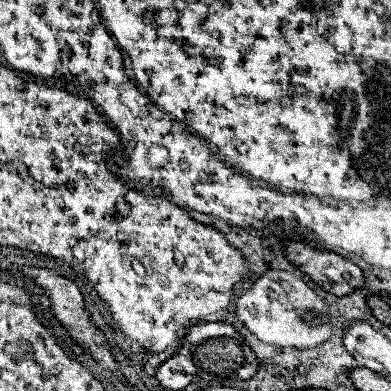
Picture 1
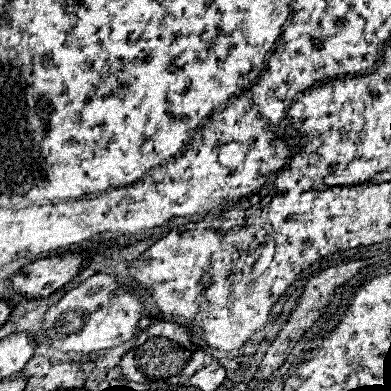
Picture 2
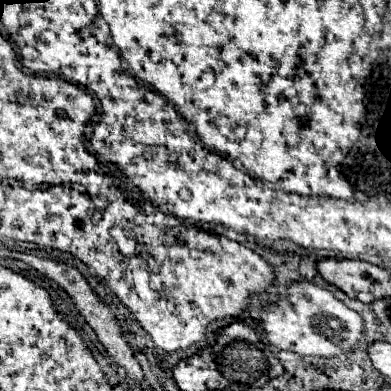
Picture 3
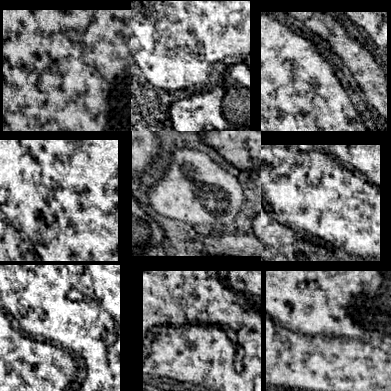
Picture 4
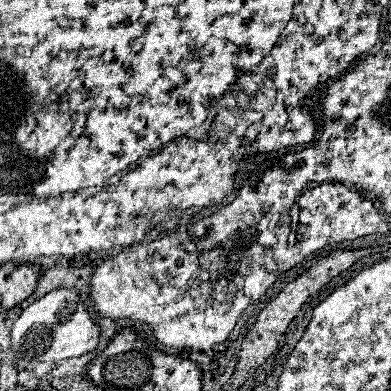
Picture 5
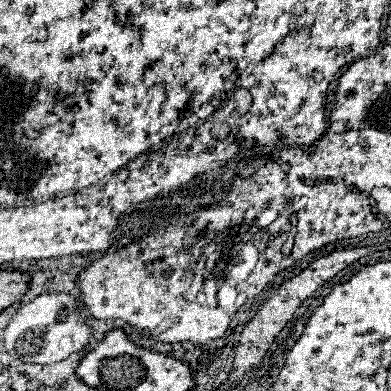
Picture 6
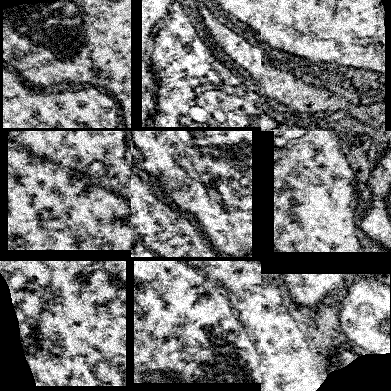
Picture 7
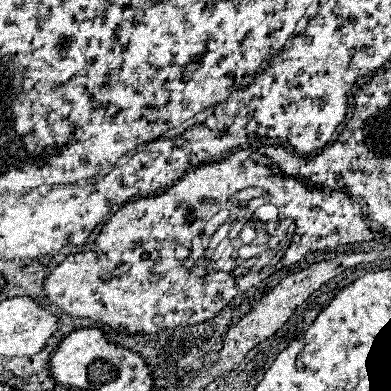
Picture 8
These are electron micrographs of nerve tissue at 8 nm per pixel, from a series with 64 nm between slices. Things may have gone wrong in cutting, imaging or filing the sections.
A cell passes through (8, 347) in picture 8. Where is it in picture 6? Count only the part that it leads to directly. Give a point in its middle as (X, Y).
(50, 329)

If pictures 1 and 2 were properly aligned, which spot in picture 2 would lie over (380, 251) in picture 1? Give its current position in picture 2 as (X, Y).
(10, 251)

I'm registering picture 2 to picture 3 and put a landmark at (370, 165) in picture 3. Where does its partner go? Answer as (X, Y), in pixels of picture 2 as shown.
(20, 165)

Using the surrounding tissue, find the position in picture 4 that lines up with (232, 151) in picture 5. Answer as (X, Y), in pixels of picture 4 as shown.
(277, 165)

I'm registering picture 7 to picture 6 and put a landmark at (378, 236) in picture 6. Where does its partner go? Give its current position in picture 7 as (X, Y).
(188, 5)

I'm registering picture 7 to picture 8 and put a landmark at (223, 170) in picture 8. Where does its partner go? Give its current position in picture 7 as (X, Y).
(151, 174)

